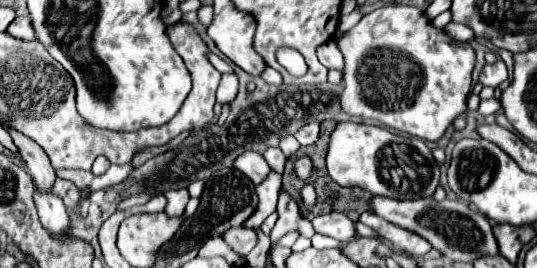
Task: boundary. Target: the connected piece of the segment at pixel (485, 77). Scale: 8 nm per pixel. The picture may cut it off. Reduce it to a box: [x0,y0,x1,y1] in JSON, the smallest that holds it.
[480,63,508,87]

